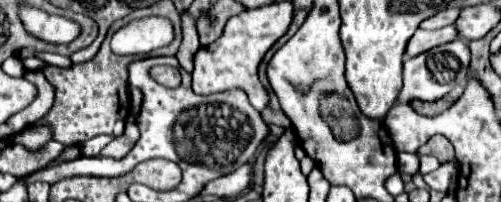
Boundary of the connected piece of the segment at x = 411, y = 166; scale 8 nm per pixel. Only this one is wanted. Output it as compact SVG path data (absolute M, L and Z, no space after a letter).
M398 153L397 167L400 173L413 176L419 171L419 158L415 153Z

